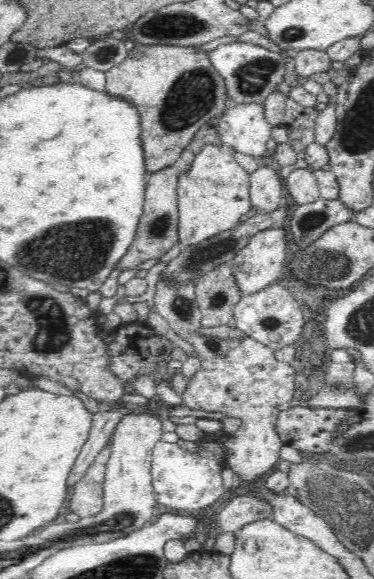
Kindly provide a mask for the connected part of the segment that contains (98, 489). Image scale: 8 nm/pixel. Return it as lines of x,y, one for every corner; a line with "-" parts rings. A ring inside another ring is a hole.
106,447
102,448
92,461
92,465
86,469
84,477
74,487
68,488
68,499
72,501
70,510
80,518
90,517
101,508
102,481
109,455
109,450

